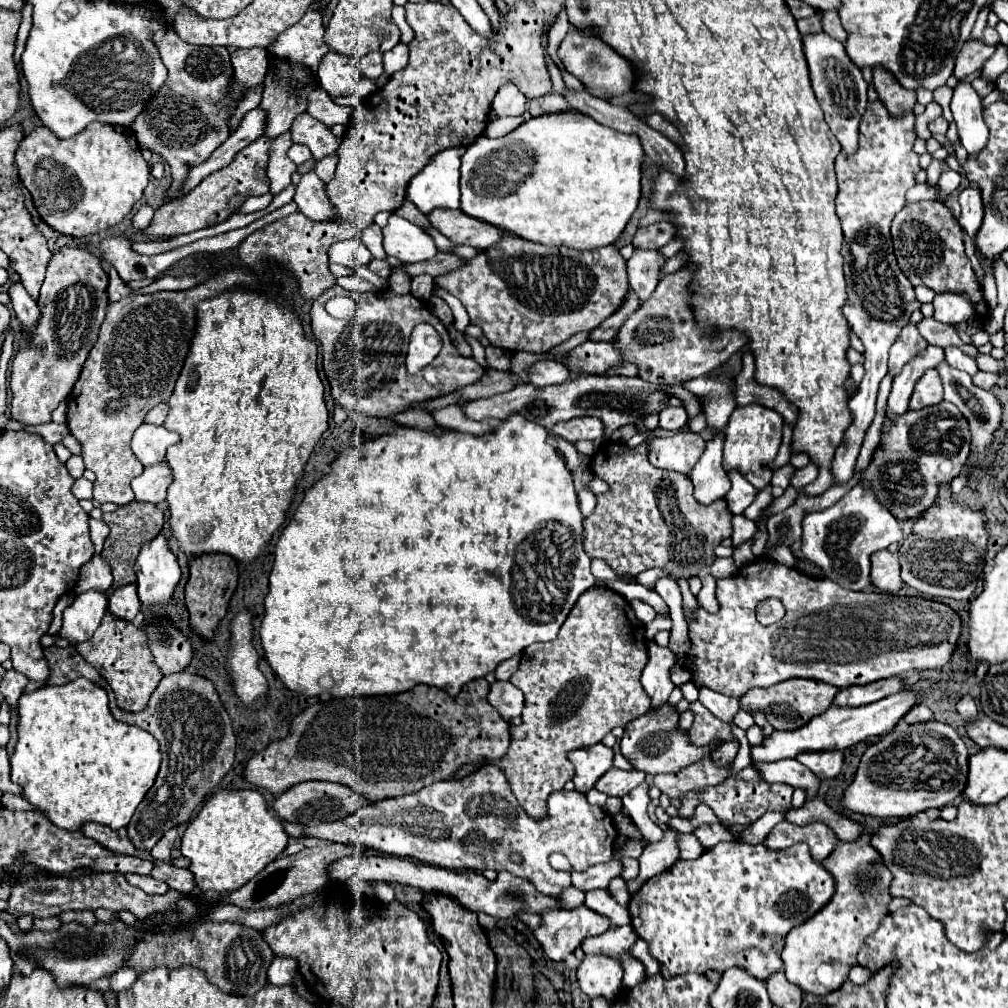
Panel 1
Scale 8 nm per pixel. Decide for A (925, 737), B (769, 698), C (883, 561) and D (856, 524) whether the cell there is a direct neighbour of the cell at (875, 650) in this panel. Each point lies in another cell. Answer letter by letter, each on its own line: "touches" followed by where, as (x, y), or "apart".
A: apart
B: touches (792, 678)
C: touches (884, 592)
D: touches (842, 586)

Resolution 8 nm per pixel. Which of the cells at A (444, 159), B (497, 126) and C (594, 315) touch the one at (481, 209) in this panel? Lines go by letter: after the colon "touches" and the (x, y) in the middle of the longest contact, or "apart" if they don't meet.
A: touches (459, 178)
B: touches (504, 134)
C: touches (557, 245)

